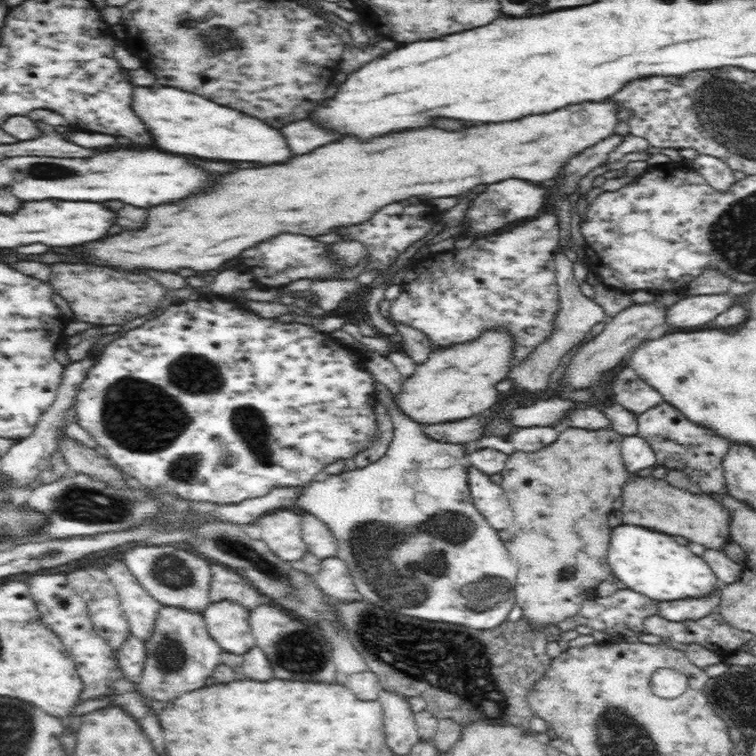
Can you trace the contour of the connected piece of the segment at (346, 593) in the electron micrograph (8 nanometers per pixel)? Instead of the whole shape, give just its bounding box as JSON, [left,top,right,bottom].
[313,557,363,602]

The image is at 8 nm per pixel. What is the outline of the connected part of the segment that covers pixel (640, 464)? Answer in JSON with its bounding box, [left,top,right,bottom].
[621,434,657,475]

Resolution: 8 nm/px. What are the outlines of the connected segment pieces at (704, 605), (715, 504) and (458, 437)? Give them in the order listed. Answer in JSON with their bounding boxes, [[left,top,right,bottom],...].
[[657,594,719,622],[621,475,734,551],[423,418,483,442]]

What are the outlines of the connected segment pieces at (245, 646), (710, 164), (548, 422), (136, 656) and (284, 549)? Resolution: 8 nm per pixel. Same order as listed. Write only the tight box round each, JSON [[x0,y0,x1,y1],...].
[[202,602,257,655],[692,154,737,192],[513,398,579,427],[115,635,148,684],[256,512,307,562]]

